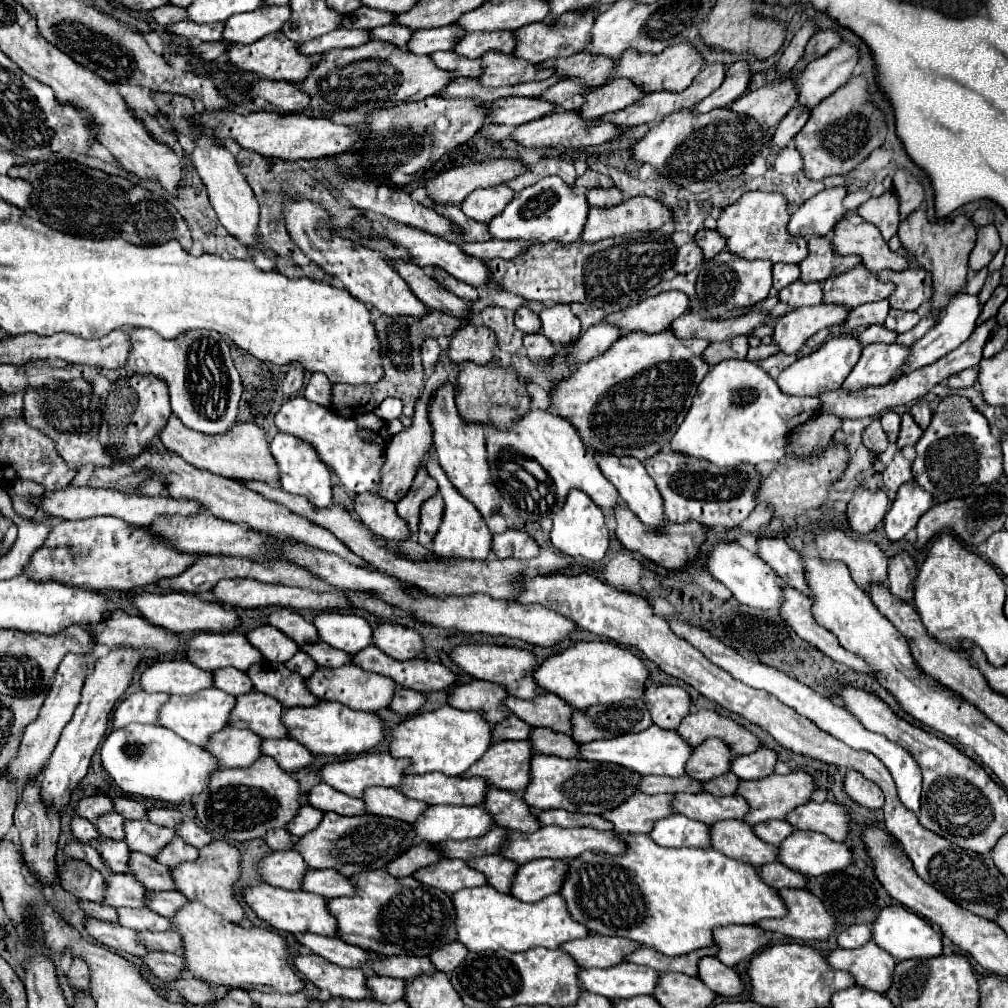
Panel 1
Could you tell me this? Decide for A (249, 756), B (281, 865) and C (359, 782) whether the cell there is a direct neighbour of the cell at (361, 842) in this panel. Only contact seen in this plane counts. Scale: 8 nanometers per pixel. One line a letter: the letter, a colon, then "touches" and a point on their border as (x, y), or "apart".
A: apart
B: touches (301, 856)
C: apart

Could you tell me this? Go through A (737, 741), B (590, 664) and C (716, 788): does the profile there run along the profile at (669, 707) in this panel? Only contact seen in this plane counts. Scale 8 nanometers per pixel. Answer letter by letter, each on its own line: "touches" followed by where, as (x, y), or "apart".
A: touches (682, 718)
B: touches (644, 689)
C: apart

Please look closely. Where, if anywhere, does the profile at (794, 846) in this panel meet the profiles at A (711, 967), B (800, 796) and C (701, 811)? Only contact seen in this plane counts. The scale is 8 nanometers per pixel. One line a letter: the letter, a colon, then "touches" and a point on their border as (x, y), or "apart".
A: apart
B: apart
C: apart

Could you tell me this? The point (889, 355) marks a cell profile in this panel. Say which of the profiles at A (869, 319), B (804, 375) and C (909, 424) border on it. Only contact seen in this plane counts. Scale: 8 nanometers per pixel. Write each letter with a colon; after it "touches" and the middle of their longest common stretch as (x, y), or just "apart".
A: apart
B: touches (854, 366)
C: apart

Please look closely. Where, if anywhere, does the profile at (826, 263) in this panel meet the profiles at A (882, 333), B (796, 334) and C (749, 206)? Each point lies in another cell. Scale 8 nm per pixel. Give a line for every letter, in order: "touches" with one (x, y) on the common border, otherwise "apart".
A: apart
B: apart
C: touches (806, 252)

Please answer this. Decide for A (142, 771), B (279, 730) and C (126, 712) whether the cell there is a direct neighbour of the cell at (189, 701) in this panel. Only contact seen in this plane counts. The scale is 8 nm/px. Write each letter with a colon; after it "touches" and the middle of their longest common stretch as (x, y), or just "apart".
A: touches (179, 735)
B: touches (231, 711)
C: touches (160, 708)

